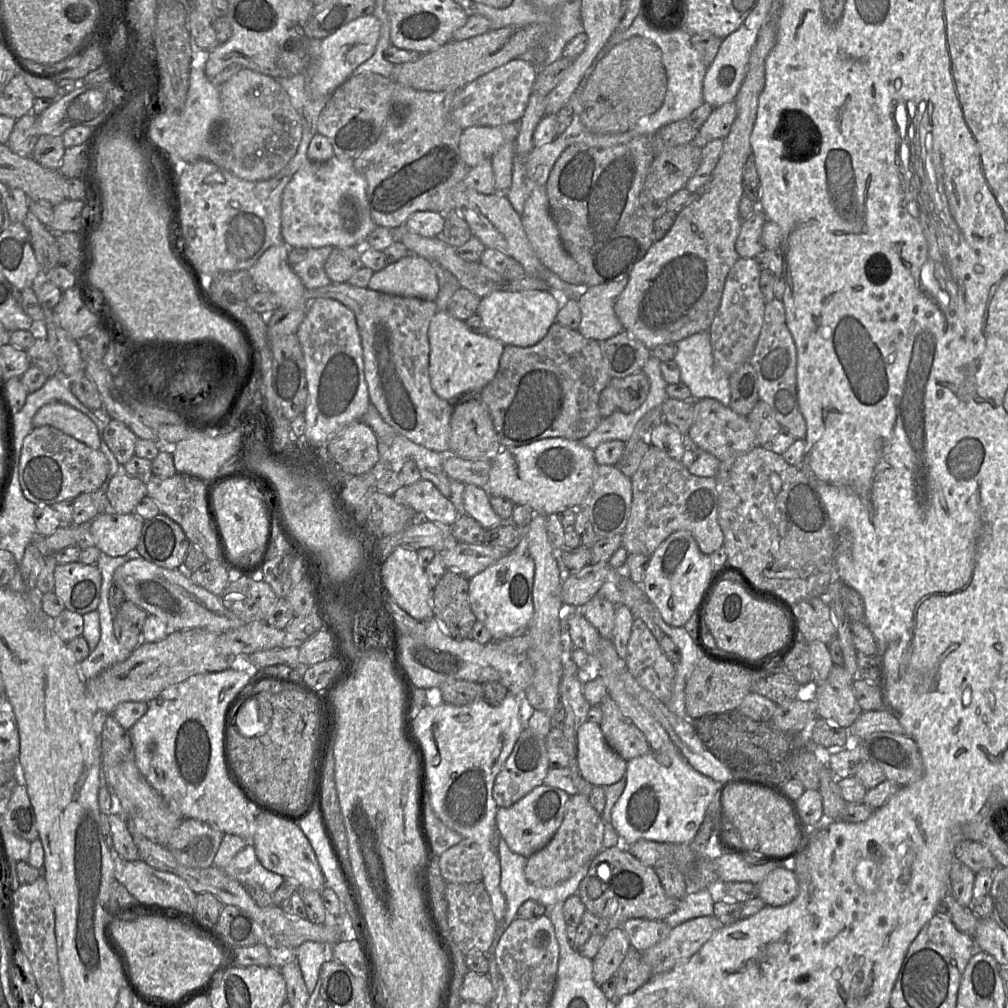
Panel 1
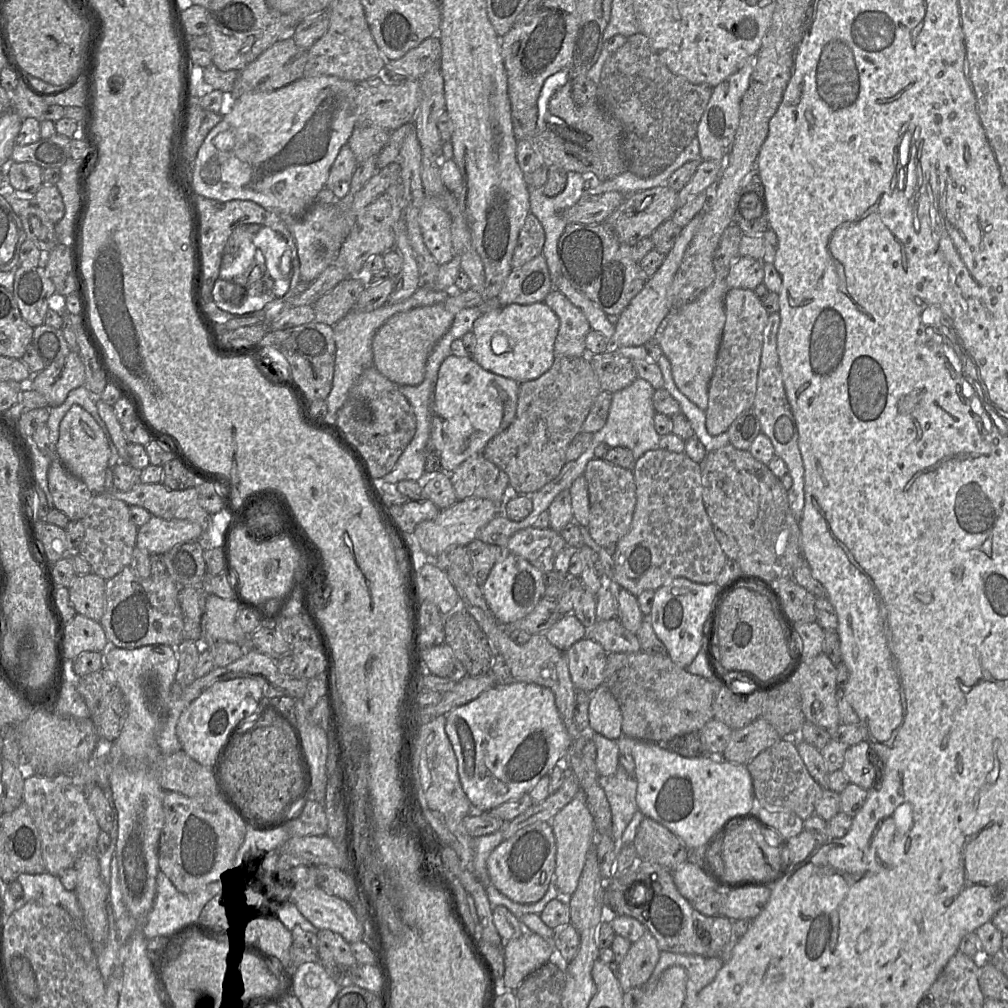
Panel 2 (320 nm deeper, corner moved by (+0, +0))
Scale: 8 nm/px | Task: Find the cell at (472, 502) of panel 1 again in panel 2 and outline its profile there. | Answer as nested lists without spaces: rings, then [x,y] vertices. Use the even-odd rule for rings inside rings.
[[[527,527],[515,532],[506,550],[518,555],[546,574],[554,569],[557,555],[568,547],[560,534],[549,528]]]

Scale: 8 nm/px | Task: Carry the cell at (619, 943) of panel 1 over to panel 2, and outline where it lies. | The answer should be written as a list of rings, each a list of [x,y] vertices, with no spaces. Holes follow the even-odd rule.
[[[646,931],[617,964],[617,978],[623,991],[643,986],[650,978],[660,958],[660,949],[650,931]]]

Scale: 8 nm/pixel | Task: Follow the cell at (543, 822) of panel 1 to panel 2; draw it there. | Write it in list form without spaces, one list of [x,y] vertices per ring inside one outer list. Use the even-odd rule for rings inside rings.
[[[536,822],[519,829],[499,844],[487,859],[487,870],[492,884],[504,896],[521,904],[541,900],[554,877],[556,844],[551,822]]]

